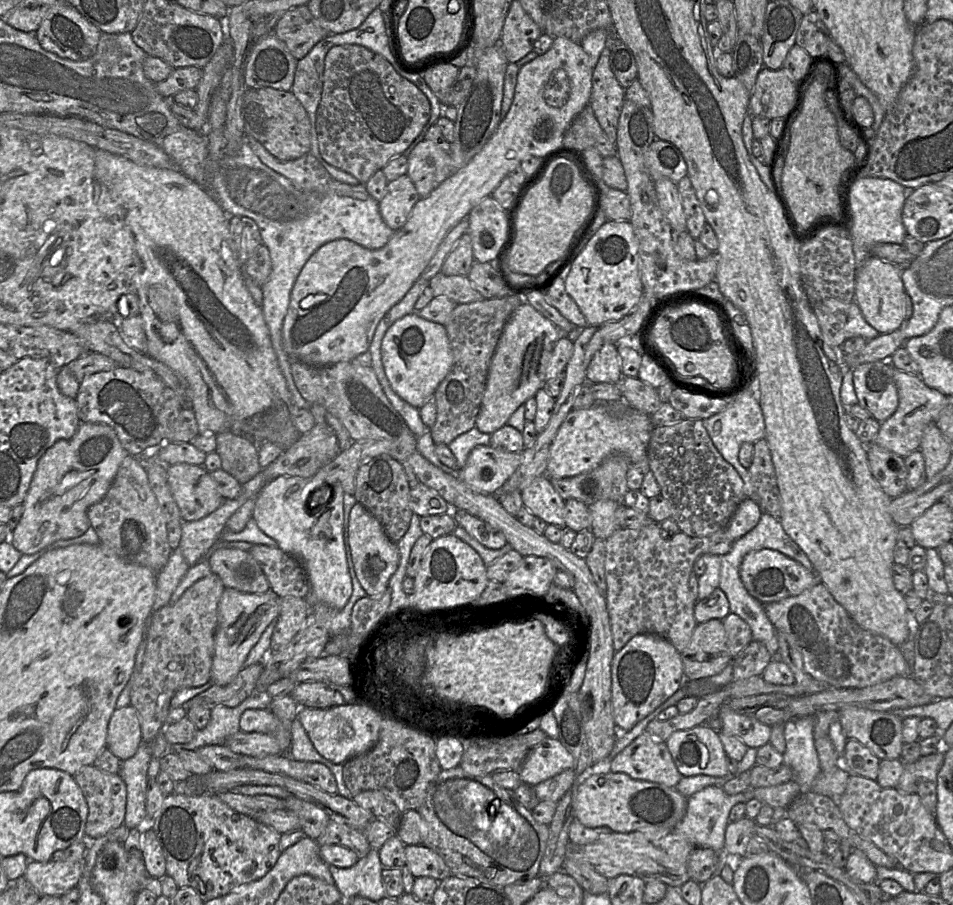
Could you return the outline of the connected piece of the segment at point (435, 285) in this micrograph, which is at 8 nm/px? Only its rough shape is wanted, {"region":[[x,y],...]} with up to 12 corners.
{"region":[[440,272],[429,281],[434,297],[456,304],[485,299],[467,276]]}

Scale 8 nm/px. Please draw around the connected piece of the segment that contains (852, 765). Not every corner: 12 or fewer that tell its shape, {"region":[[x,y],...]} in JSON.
{"region":[[854,738],[842,764],[851,774],[876,780],[880,759]]}

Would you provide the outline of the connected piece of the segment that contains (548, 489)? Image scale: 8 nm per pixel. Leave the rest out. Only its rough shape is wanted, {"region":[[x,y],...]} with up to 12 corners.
{"region":[[546,475],[521,491],[536,517],[566,527],[565,500]]}

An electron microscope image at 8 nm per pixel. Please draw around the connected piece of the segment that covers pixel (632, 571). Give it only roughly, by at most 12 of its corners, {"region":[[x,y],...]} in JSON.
{"region":[[656,522],[606,539],[615,652],[637,634],[681,653],[698,624],[694,562],[724,530],[663,539]]}

